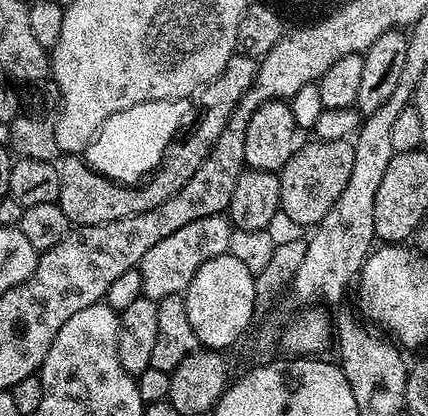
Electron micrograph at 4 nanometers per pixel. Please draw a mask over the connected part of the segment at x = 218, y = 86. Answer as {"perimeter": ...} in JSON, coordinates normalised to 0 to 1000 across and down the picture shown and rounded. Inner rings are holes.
{"perimeter":[[[561,125],[540,135],[535,151],[526,151],[516,180],[507,180],[507,190],[498,190],[486,204],[474,207],[463,226],[460,276],[465,267],[465,284],[456,291],[456,310],[442,315],[437,310],[393,346],[369,404],[350,418],[348,430],[336,433],[322,450],[278,442],[241,425],[213,406],[192,375],[140,375],[131,394],[133,428],[140,442],[133,490],[143,498],[143,507],[152,507],[152,526],[161,526],[168,543],[175,546],[264,536],[273,526],[357,507],[357,498],[376,498],[376,488],[386,488],[386,478],[404,478],[404,469],[414,469],[414,459],[423,459],[423,450],[432,450],[432,440],[442,440],[442,430],[451,430],[460,401],[470,401],[470,392],[479,392],[479,382],[498,363],[507,334],[516,334],[516,315],[526,315],[526,296],[535,296],[535,276],[544,276],[554,248],[596,197],[603,168],[605,147],[598,139],[577,137]]]}

